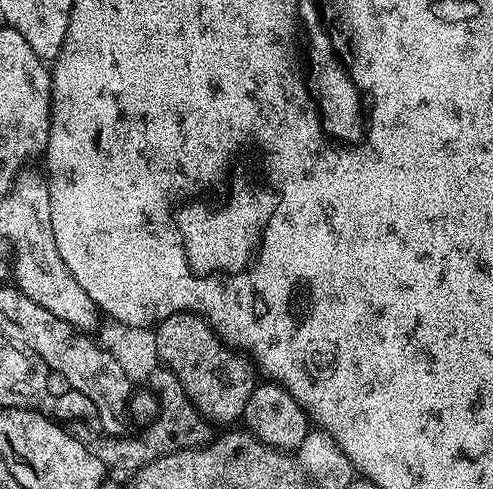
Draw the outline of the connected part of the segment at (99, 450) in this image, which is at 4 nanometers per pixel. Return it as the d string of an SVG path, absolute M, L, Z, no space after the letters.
M159 367L146 380L147 388L156 395L156 418L149 425L139 430L137 437L125 435L99 435L90 441L90 448L98 459L102 459L105 470L141 469L146 463L158 459L174 451L190 451L201 449L214 440L214 426L194 407L194 403L186 395L182 383L178 383L178 375L174 371Z

